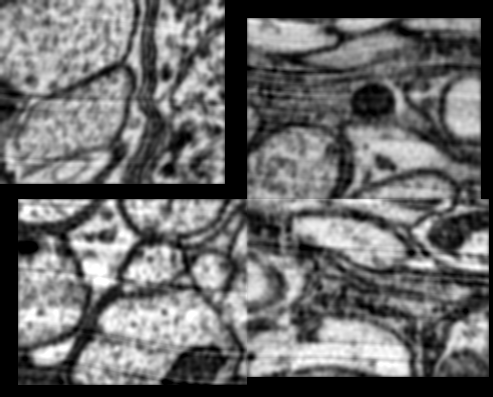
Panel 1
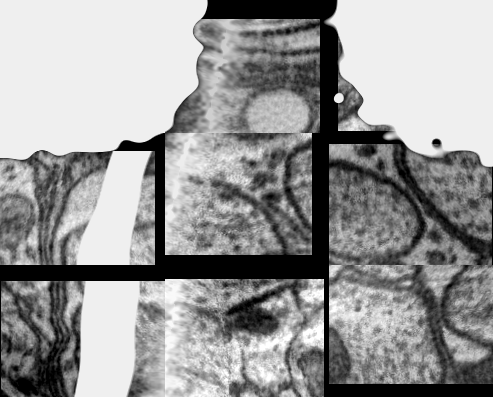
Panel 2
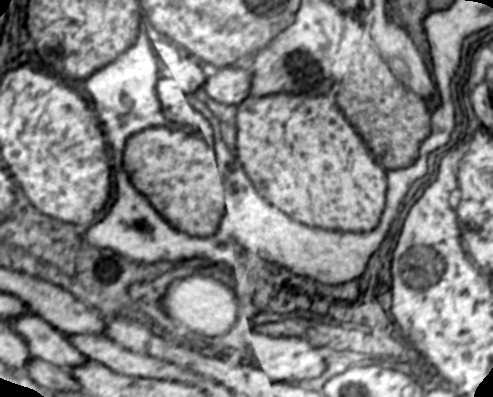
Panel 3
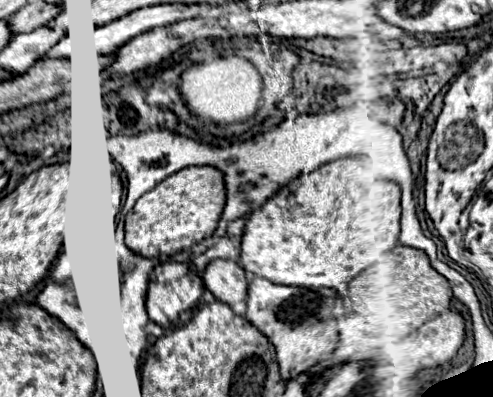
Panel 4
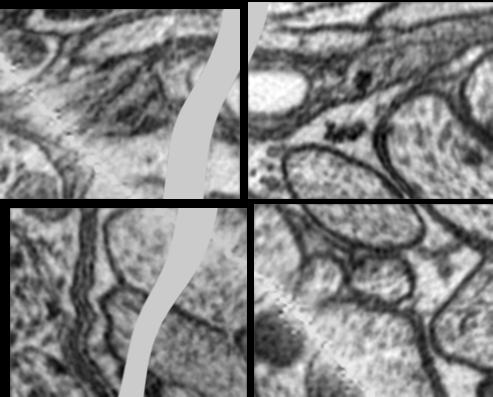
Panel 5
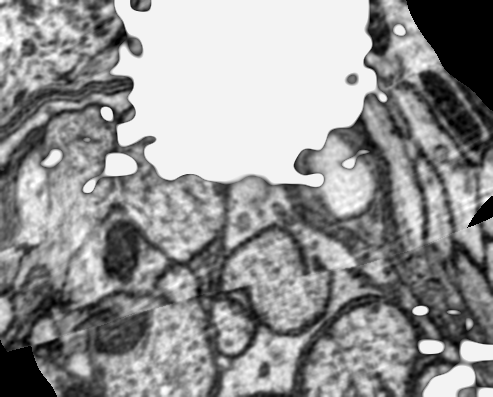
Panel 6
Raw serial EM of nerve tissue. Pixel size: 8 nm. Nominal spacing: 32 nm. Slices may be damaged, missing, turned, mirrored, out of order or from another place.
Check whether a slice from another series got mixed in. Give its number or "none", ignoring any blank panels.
none

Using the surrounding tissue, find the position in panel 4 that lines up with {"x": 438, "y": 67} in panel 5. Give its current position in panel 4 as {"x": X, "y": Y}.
{"x": 38, "y": 150}

